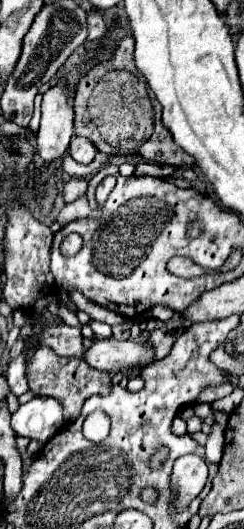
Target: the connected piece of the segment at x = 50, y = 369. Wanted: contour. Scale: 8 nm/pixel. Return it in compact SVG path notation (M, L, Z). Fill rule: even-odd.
M40 345L40 349L36 349L36 353L32 355L32 361L28 361L26 379L28 379L30 391L34 395L52 395L61 402L65 423L72 423L78 417L78 411L82 409L86 397L98 395L98 393L108 393L110 385L112 385L110 373L92 369L90 365L84 365L82 359L58 357L46 345ZM102 375L104 375L104 383L102 383ZM86 377L88 377L88 381L86 381Z

